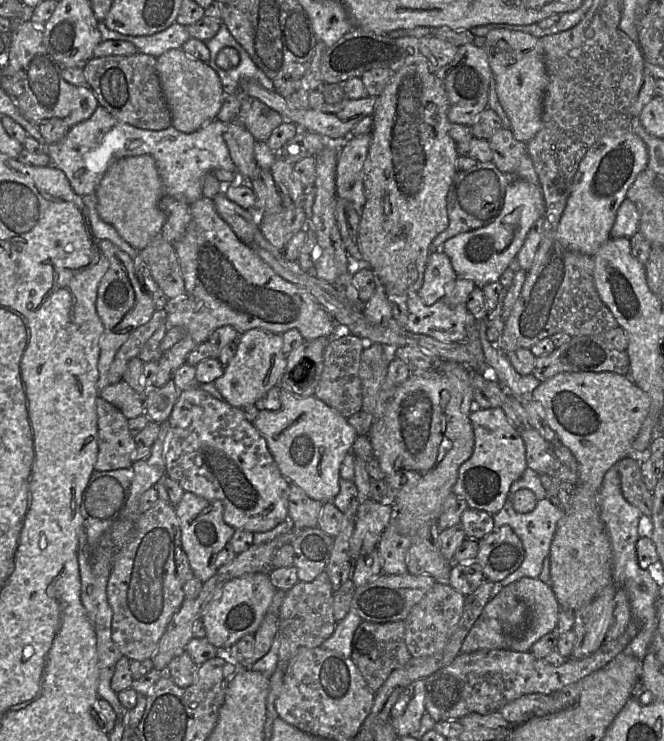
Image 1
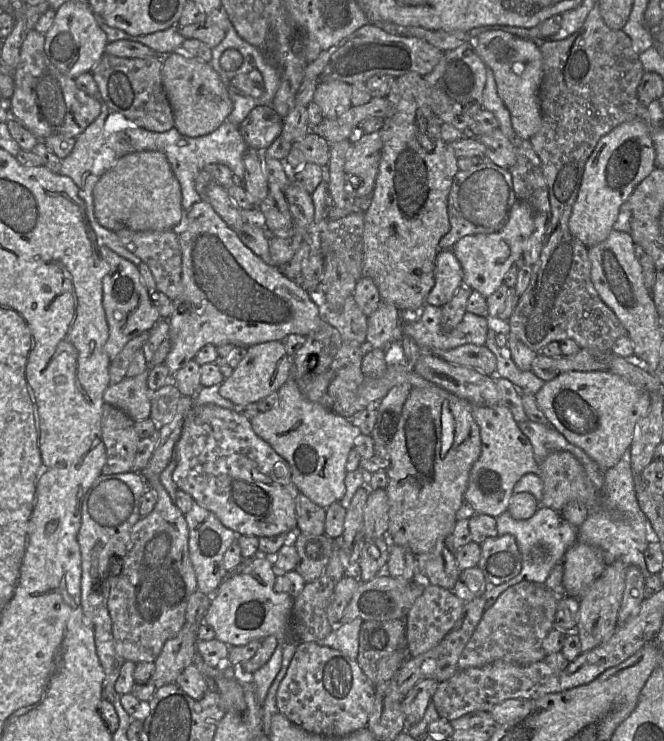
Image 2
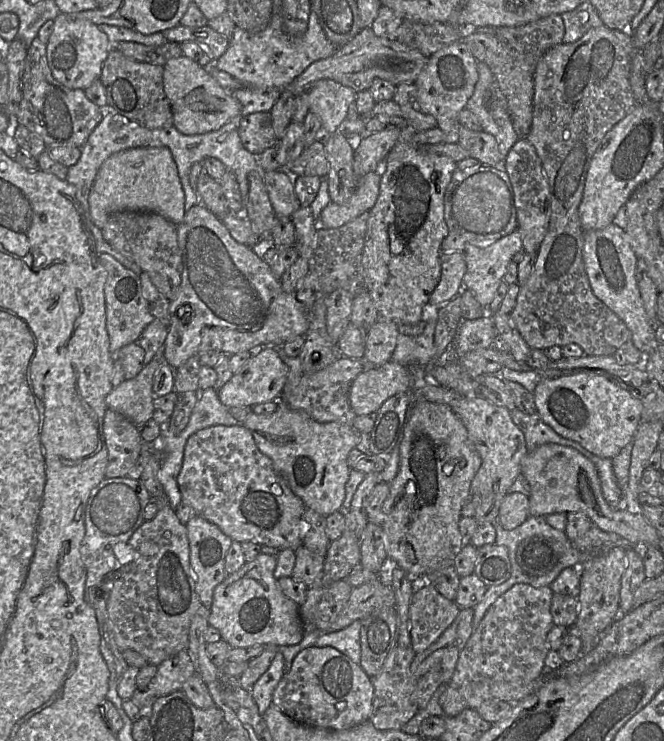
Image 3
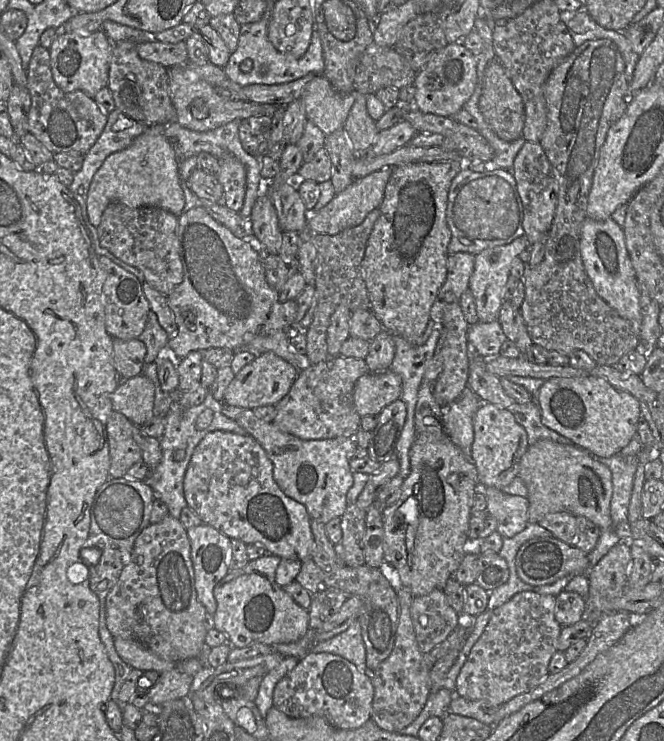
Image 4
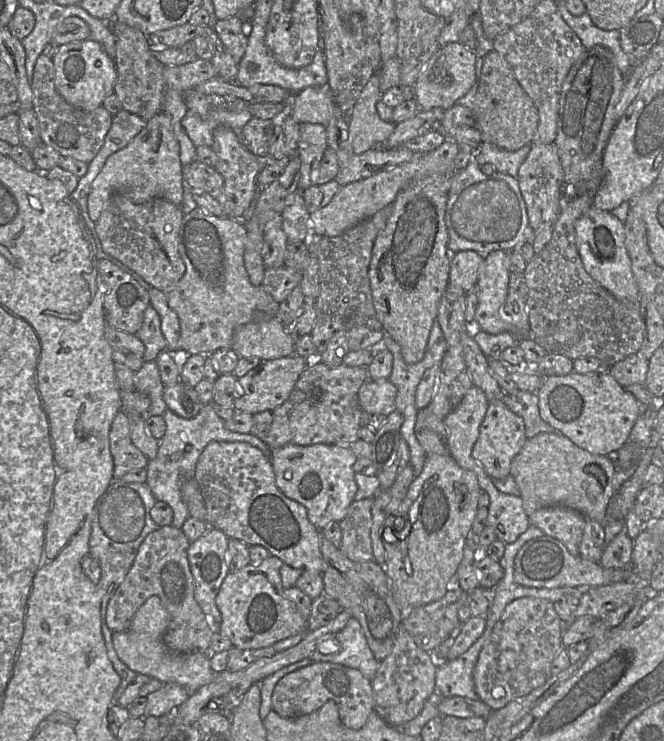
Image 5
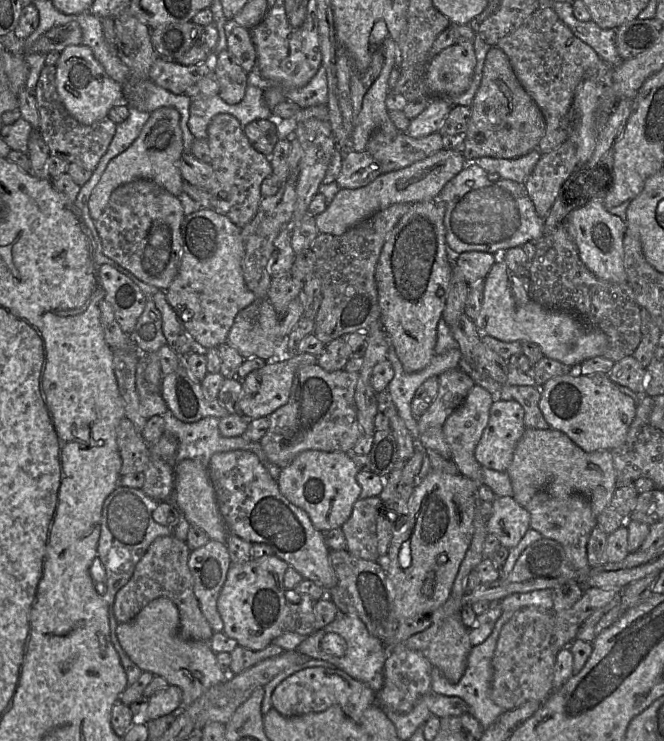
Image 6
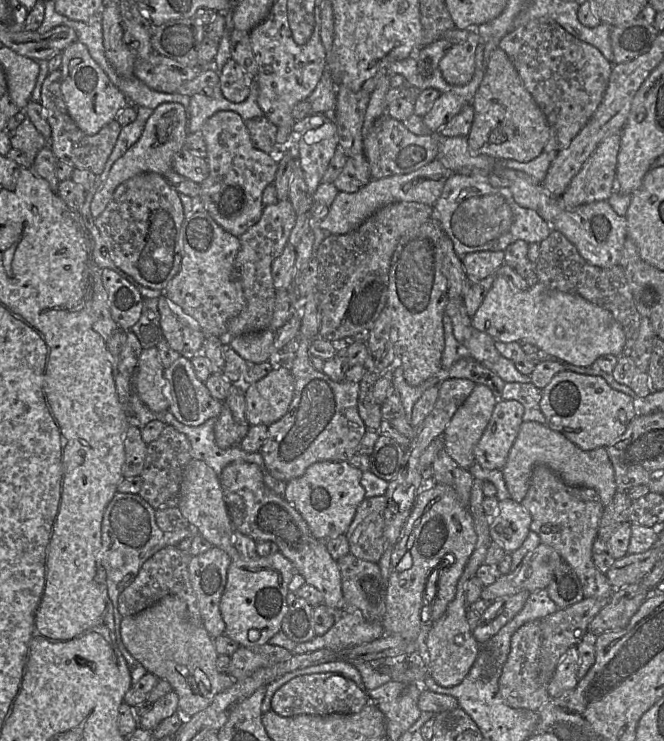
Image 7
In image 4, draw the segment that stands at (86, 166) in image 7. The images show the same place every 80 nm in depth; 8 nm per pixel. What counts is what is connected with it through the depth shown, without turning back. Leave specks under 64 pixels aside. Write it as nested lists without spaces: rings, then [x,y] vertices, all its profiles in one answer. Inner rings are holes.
[[[37,45],[27,70],[27,89],[31,106],[27,118],[27,130],[53,154],[76,151],[85,155],[102,133],[108,113],[84,92],[62,91],[54,82],[50,69],[49,50]]]

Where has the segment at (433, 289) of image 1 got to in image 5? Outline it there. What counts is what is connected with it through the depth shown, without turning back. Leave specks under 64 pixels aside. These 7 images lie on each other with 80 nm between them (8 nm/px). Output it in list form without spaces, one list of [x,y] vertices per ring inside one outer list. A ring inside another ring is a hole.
[[[471,250],[453,253],[450,256],[448,285],[459,286],[464,292],[475,289],[483,260],[481,255]]]

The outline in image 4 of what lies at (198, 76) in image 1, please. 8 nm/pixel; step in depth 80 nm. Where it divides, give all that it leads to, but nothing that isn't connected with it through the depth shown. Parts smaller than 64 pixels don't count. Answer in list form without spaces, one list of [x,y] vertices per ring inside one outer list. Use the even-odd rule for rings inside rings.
[[[183,65],[168,69],[169,96],[175,110],[175,121],[192,131],[205,132],[221,127],[235,119],[261,116],[266,112],[265,105],[242,100],[228,100],[220,96],[215,87],[199,79]]]

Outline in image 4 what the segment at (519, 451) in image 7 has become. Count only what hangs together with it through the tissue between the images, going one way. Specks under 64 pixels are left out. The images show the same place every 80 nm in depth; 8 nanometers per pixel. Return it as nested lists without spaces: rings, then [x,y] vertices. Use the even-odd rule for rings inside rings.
[[[548,439],[539,440],[528,446],[522,456],[518,464],[518,477],[528,491],[529,523],[538,523],[550,513],[568,512],[574,516],[586,517],[601,531],[614,527],[610,515],[611,471],[589,452],[574,445],[561,444]]]

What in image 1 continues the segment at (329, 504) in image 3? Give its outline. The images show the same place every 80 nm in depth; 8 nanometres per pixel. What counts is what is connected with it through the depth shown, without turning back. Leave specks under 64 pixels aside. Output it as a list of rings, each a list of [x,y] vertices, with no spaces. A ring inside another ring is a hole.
[[[280,388],[280,407],[261,410],[252,423],[266,440],[278,468],[310,498],[325,504],[340,491],[340,468],[358,436],[347,418],[312,396],[299,396]]]

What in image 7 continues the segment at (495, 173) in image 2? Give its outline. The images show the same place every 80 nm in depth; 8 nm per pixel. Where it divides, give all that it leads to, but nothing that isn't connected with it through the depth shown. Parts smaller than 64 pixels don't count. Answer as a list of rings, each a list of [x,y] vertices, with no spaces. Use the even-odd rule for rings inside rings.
[[[453,173],[446,180],[434,204],[434,213],[442,230],[451,239],[459,257],[479,251],[504,251],[517,240],[540,243],[552,227],[534,210],[516,203],[509,187],[494,187],[486,173]]]

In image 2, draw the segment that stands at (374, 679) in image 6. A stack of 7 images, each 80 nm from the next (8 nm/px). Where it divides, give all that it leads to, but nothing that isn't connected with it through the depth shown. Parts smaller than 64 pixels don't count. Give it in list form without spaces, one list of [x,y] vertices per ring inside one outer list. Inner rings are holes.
[[[356,618],[348,623],[341,623],[334,627],[324,639],[318,641],[321,646],[338,650],[352,660],[356,660],[359,649],[359,631],[363,620]]]

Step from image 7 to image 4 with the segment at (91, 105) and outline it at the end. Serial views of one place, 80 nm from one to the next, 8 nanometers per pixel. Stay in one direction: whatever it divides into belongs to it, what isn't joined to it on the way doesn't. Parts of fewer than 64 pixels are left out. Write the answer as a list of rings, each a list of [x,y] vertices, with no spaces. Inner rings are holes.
[[[102,29],[89,35],[58,32],[49,54],[53,80],[62,91],[80,90],[93,99],[100,89],[107,87],[112,42]]]

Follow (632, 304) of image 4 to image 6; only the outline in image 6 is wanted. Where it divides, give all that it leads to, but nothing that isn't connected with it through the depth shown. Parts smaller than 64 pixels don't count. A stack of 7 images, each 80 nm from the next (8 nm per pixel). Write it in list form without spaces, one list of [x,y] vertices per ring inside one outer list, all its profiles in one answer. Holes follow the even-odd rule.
[[[590,199],[585,205],[568,213],[565,222],[581,261],[597,278],[614,283],[627,282],[623,262],[625,221],[617,215],[611,214],[604,206],[602,199]]]

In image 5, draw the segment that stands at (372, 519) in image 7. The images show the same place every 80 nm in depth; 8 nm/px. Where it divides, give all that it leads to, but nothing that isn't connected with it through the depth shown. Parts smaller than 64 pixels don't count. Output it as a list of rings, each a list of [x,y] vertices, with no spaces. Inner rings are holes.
[[[373,498],[355,500],[350,505],[346,517],[340,521],[342,543],[340,550],[352,561],[373,560],[371,542]]]

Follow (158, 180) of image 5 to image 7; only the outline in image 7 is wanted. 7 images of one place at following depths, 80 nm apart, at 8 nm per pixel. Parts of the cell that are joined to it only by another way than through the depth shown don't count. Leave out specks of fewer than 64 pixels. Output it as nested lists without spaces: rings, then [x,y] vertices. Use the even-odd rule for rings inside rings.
[[[164,102],[155,108],[145,124],[140,139],[115,161],[102,187],[92,198],[90,209],[93,218],[96,219],[105,210],[115,189],[126,180],[147,172],[164,176],[173,169],[173,157],[184,147],[187,134],[187,116],[183,105]]]

